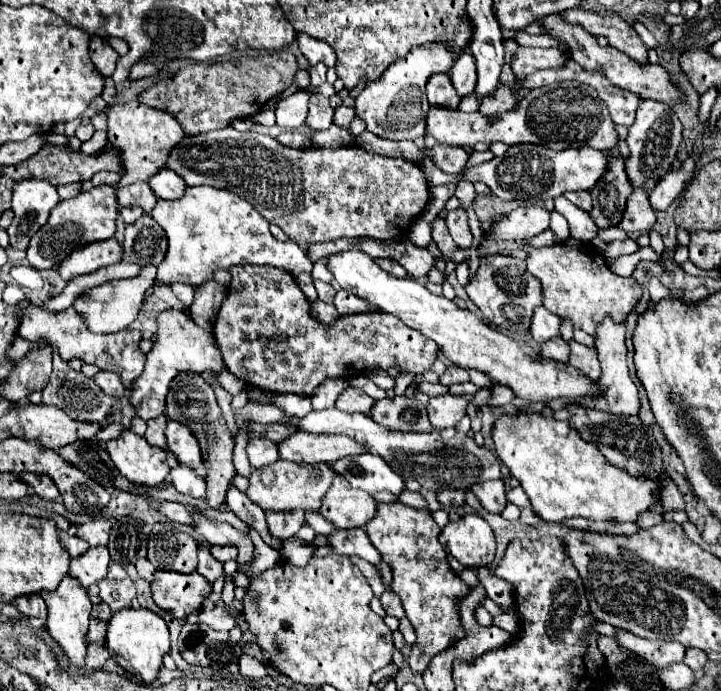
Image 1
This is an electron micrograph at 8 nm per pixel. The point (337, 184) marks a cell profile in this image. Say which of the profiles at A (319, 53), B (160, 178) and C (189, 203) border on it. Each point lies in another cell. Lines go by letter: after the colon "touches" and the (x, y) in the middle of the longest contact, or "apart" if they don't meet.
A: apart
B: touches (178, 174)
C: touches (236, 195)

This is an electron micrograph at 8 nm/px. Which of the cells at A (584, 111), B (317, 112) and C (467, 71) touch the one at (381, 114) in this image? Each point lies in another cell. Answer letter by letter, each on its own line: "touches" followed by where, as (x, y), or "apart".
A: touches (425, 120)
B: apart
C: touches (455, 60)

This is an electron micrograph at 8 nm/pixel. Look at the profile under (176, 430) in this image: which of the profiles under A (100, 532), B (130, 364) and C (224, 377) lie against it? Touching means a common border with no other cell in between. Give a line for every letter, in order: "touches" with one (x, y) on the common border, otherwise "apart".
A: apart
B: apart
C: apart

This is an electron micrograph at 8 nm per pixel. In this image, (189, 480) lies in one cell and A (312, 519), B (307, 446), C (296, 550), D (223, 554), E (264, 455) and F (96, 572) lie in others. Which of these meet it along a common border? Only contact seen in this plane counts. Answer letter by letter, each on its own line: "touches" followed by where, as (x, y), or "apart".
A: apart
B: apart
C: apart
D: apart
E: apart
F: apart

